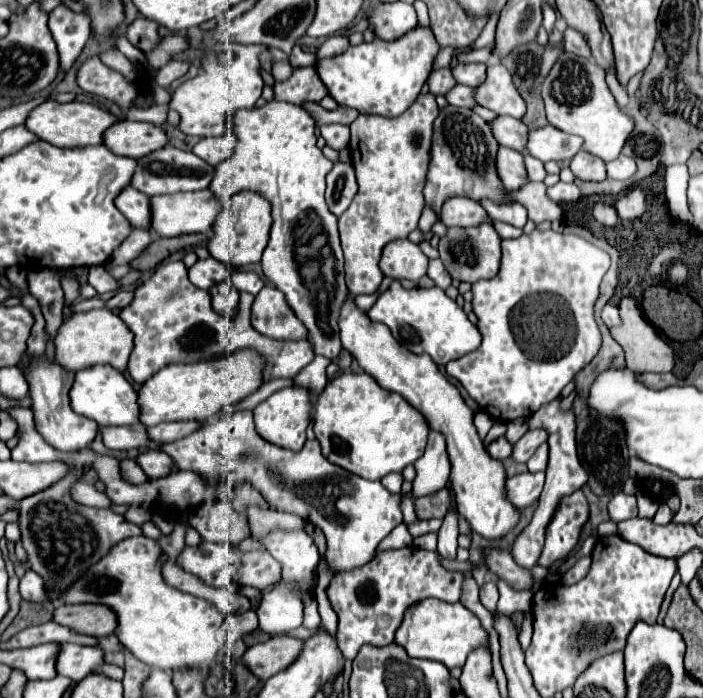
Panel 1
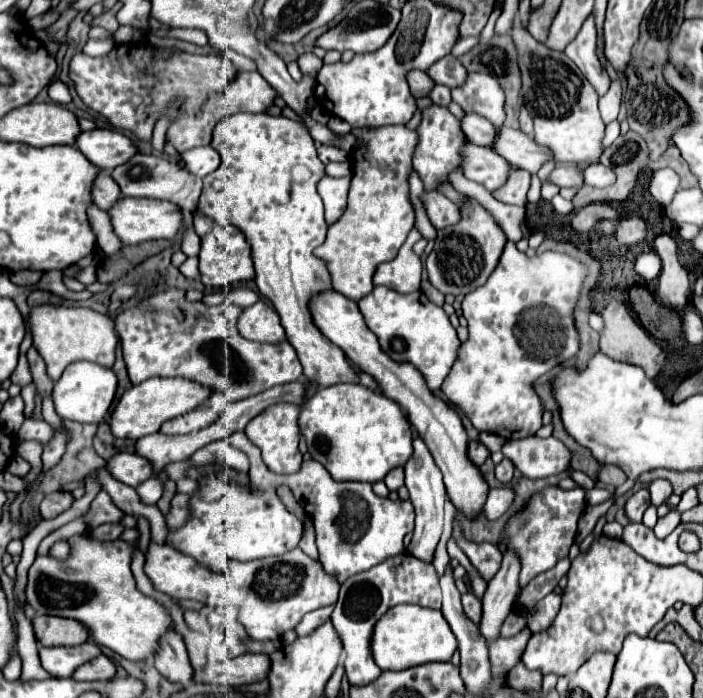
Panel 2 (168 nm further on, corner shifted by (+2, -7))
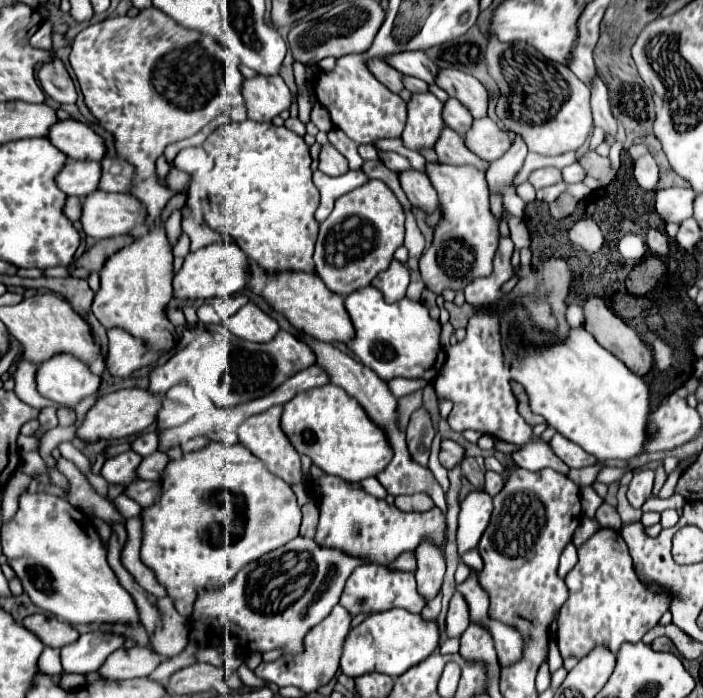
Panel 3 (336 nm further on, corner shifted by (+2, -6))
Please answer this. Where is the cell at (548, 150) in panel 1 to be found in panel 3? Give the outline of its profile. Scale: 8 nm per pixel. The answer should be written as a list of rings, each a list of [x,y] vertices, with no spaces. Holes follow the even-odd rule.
[[[476,119],[474,127],[464,135],[466,145],[470,151],[480,155],[486,161],[496,161],[500,159],[510,147],[512,147],[512,137],[506,129],[498,127],[492,119]]]

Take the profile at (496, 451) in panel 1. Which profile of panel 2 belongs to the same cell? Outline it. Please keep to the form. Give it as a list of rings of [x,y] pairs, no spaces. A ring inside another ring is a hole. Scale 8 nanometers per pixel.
[[[470,442],[468,444],[468,458],[472,460],[472,464],[480,466],[488,456],[490,456],[490,452],[482,442]]]

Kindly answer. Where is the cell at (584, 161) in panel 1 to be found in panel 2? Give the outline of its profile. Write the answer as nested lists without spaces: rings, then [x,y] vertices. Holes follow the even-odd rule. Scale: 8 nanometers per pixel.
[[[556,166],[550,174],[548,174],[548,182],[556,184],[556,186],[582,186],[584,178],[582,178],[582,170],[578,170],[578,166]]]

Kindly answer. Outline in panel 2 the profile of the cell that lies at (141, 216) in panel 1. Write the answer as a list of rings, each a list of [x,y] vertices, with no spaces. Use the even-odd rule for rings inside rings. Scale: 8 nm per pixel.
[[[100,172],[94,178],[94,184],[92,184],[92,192],[90,194],[92,194],[92,200],[94,200],[94,204],[98,208],[108,210],[120,198],[120,188],[118,188],[118,184],[114,184],[112,176]]]

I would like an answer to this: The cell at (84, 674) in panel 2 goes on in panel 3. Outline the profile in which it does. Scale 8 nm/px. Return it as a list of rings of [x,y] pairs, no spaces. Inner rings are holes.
[[[120,647],[108,655],[108,659],[102,663],[102,667],[96,673],[108,679],[144,677],[144,675],[150,675],[162,663],[162,659],[164,657],[156,655],[152,649]]]

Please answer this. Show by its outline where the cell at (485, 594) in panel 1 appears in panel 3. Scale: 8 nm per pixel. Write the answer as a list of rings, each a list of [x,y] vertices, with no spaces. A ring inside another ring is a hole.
[[[456,591],[450,601],[450,609],[448,609],[448,617],[446,617],[446,633],[448,633],[448,637],[460,637],[468,625],[470,625],[468,603],[460,595],[460,591]]]

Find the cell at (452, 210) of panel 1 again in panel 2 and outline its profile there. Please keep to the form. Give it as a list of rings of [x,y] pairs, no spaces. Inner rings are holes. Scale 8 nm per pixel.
[[[438,190],[424,192],[420,196],[420,200],[422,200],[424,210],[426,210],[426,214],[436,230],[458,222],[458,216],[460,216],[458,206],[454,202],[450,202],[446,196],[442,196]]]

